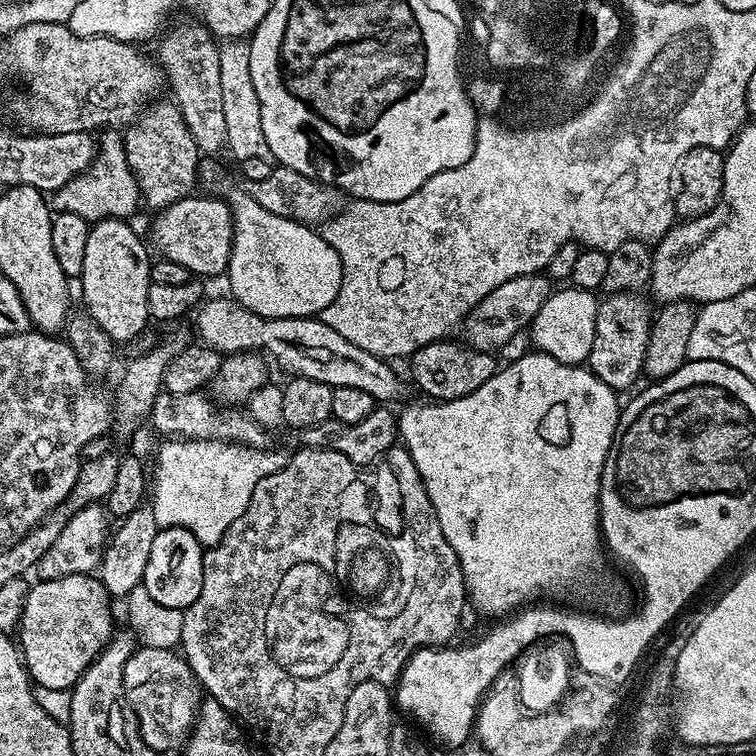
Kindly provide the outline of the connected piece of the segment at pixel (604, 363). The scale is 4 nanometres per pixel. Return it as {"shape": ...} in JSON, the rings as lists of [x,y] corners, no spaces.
{"shape":[[[617,292],[607,295],[599,303],[596,322],[593,324],[592,342],[590,354],[586,361],[591,372],[617,392],[623,392],[634,385],[636,380],[641,379],[646,354],[646,342],[649,341],[651,328],[652,309],[639,293]]]}

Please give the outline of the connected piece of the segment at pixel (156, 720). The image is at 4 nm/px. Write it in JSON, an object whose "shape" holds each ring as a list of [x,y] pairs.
{"shape":[[[137,647],[122,670],[126,702],[134,710],[146,746],[158,754],[172,752],[187,741],[200,710],[202,689],[188,661],[173,649]]]}

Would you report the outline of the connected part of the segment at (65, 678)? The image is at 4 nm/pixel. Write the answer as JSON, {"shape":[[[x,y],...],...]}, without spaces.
{"shape":[[[70,574],[53,580],[40,580],[29,587],[18,629],[18,647],[33,685],[50,690],[70,690],[74,687],[86,666],[98,658],[98,654],[112,638],[114,625],[111,603],[113,601],[108,591],[99,578],[92,574]]]}

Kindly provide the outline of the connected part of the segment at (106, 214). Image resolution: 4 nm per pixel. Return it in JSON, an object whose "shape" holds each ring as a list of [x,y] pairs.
{"shape":[[[116,130],[105,131],[103,135],[99,137],[98,147],[95,149],[92,164],[79,176],[74,177],[72,180],[66,182],[60,189],[56,190],[50,200],[51,207],[55,209],[57,213],[69,212],[70,214],[78,214],[80,218],[89,222],[95,222],[97,220],[131,219],[131,215],[137,208],[139,210],[140,203],[140,189],[137,186],[137,180],[134,178],[133,172],[126,162],[124,138],[123,135]]]}

